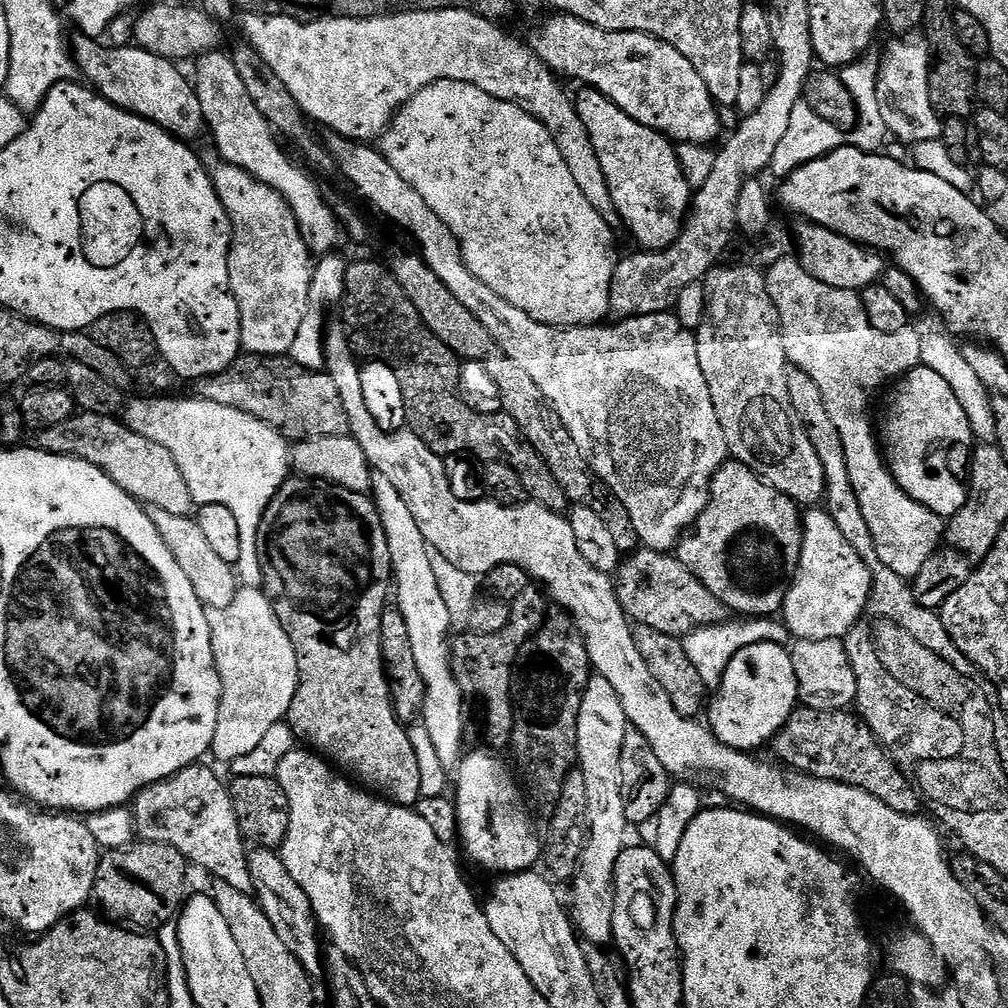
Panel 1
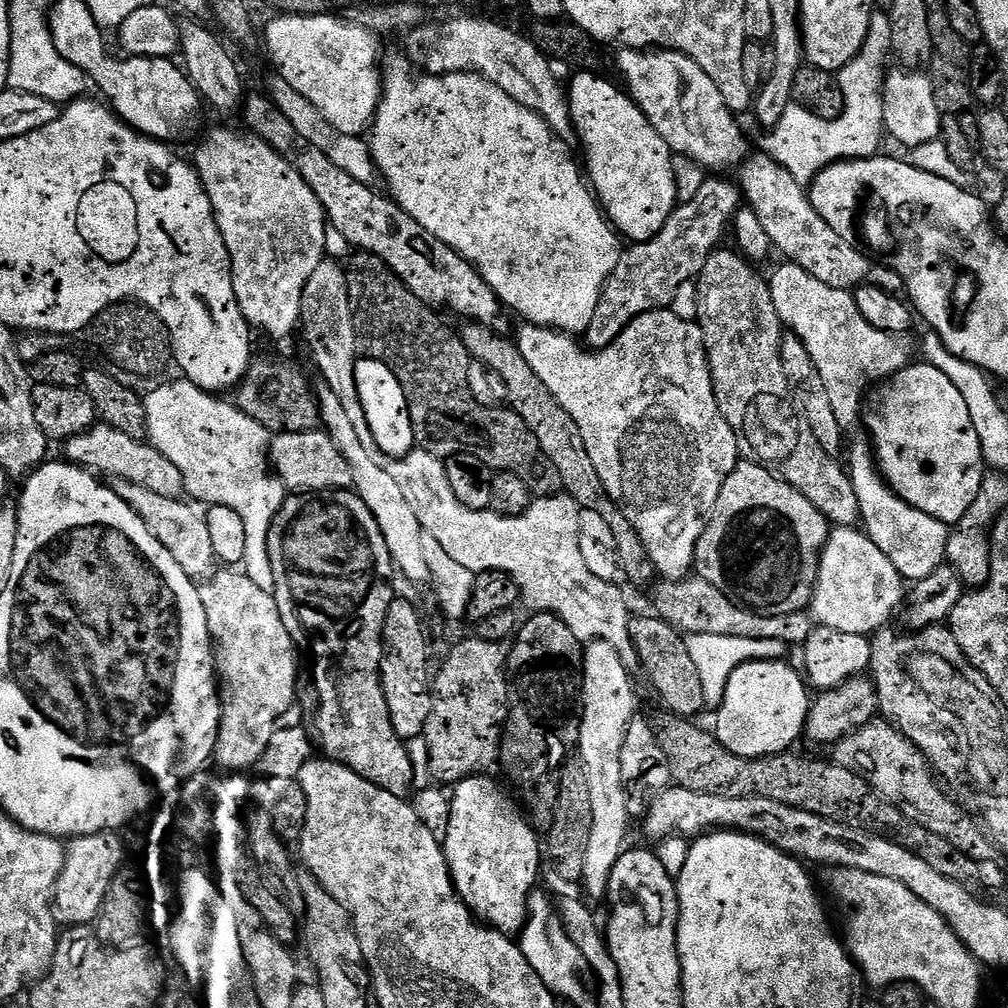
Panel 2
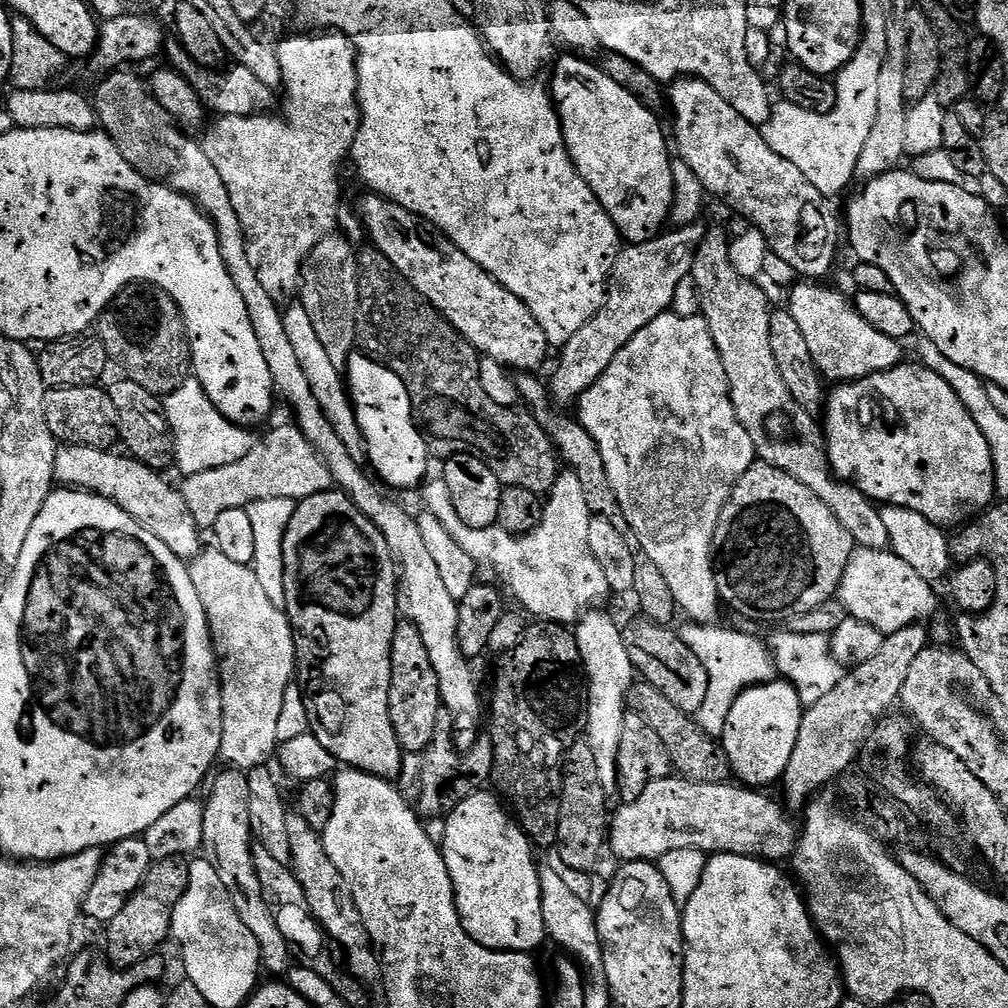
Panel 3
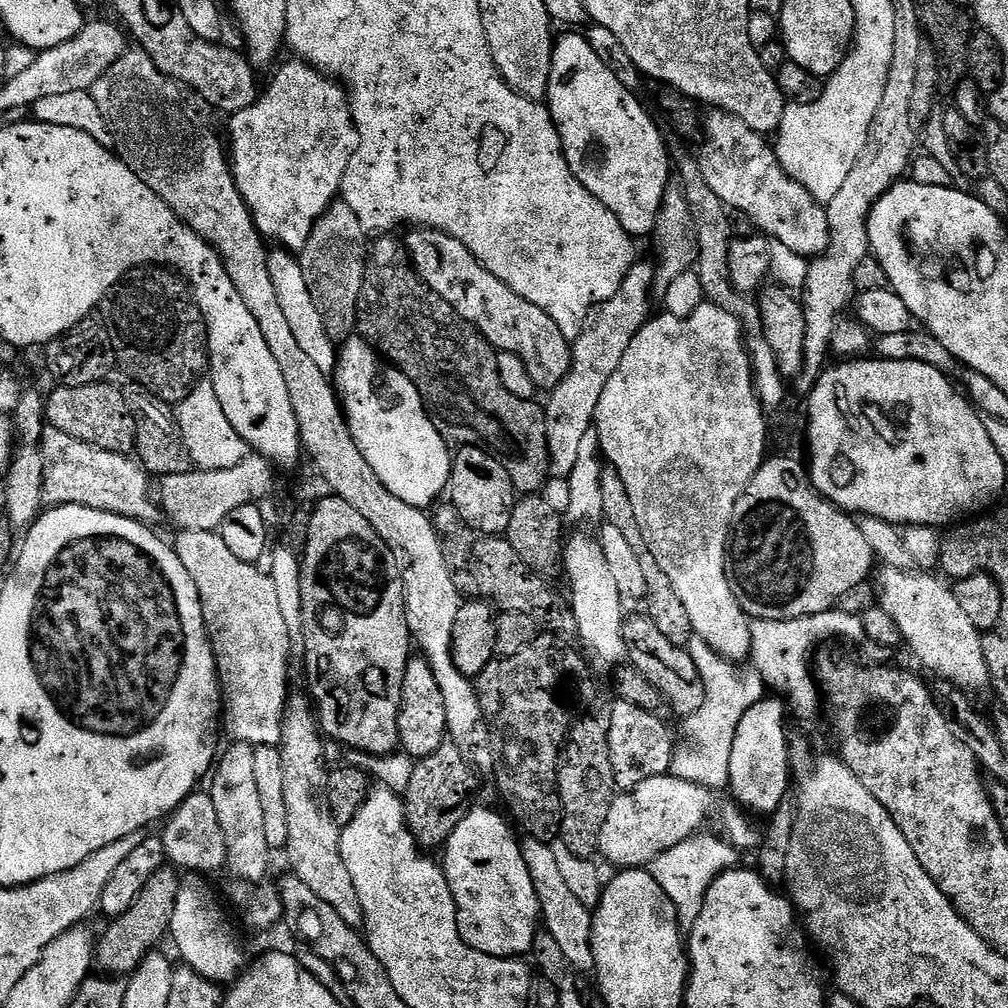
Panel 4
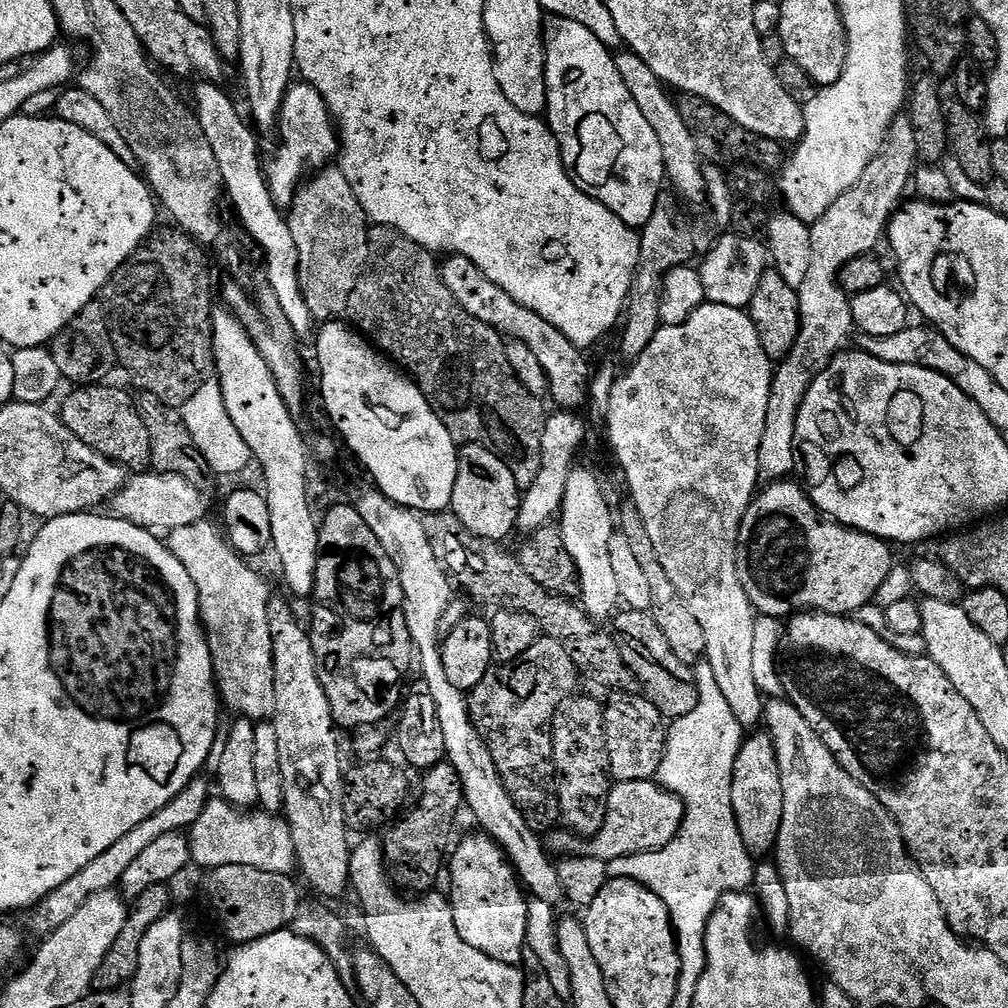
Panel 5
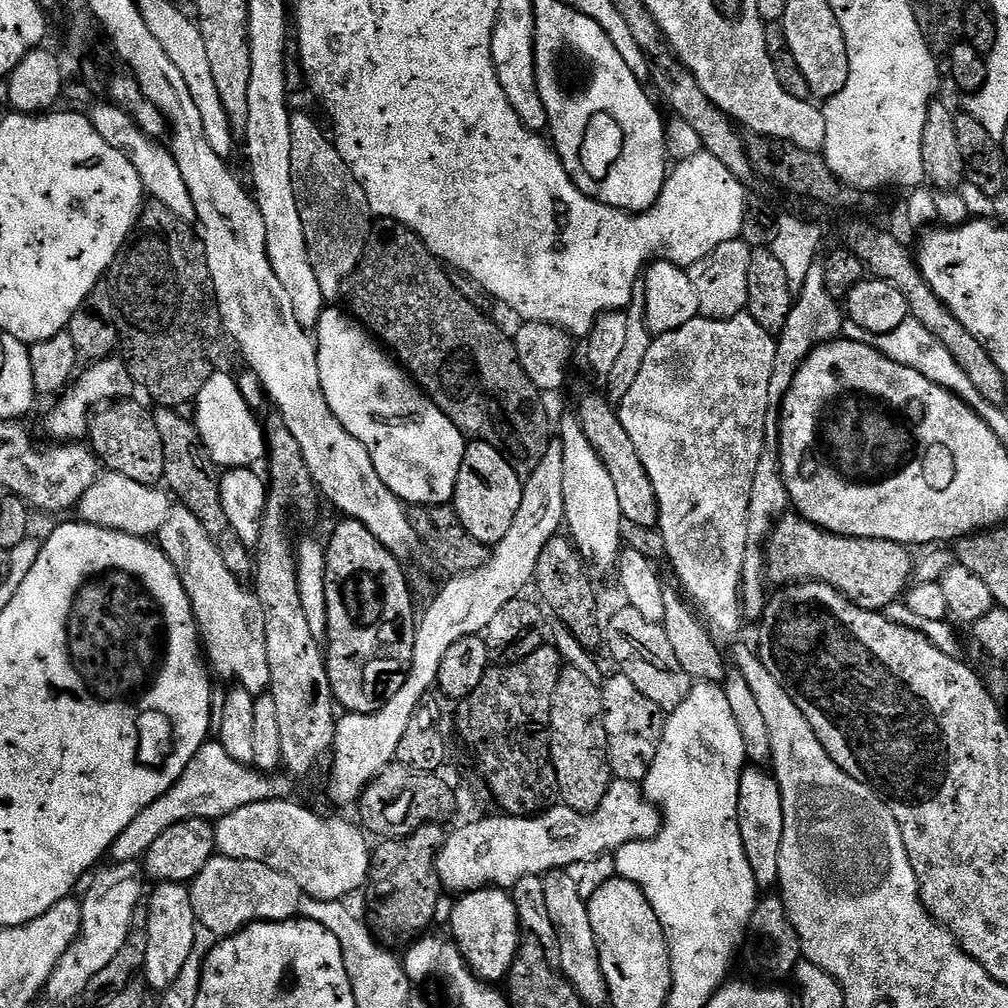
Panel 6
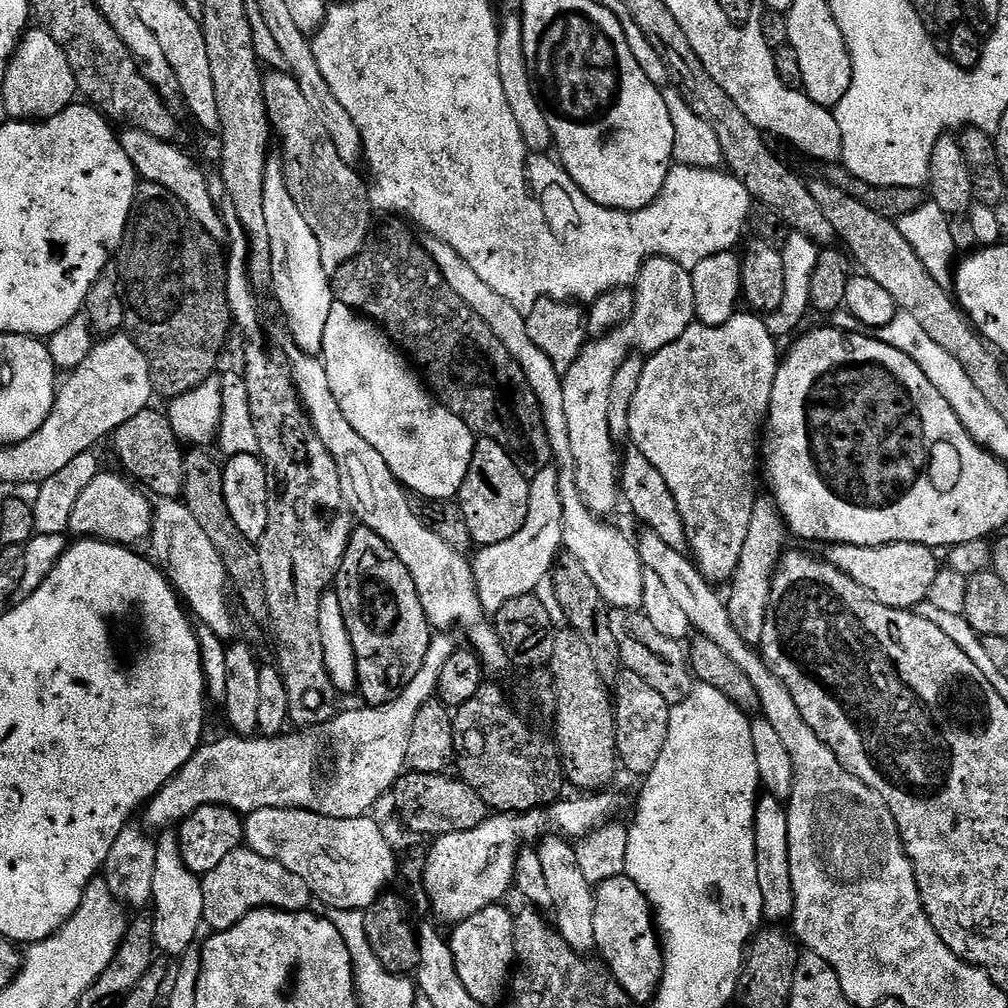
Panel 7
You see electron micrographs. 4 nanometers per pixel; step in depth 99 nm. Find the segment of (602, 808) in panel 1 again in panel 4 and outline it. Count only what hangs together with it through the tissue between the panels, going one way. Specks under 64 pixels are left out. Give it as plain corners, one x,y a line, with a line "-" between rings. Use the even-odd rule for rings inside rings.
572,536
568,540
567,537
562,548
562,568
568,571
568,584
572,587
570,607
576,619
578,637
588,647
587,655
600,664
623,665
628,655
624,645
626,604
618,594
618,586
610,575
610,569
606,567
606,558
602,554
599,539

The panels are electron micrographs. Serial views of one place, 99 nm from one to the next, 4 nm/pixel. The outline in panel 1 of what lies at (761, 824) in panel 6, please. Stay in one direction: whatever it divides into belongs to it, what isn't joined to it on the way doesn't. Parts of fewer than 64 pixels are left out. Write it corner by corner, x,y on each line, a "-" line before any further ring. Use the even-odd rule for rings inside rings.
762,642
761,644
755,644
754,646
746,646
746,650
738,650
738,654
734,654
734,658
730,662
730,666
726,666
726,674
722,678
722,682
715,689
716,697
711,697
710,703
706,708
706,716
708,712
708,720
706,719
707,727
712,729
716,738
723,742
726,746
736,748
739,752
746,752
749,754
755,753
755,748
771,745
772,739
778,734
778,730
782,730
782,726
791,718
793,712
798,707
798,701
800,698
800,691
798,690
798,678
794,674
794,662
792,661
792,653
785,645
771,644
770,642

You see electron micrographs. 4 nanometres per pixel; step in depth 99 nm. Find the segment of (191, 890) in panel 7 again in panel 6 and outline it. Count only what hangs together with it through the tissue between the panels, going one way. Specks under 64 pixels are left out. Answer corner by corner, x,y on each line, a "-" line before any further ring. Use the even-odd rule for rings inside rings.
164,882
153,888
156,889
153,892
151,889
146,900
146,908
148,904
148,920
146,919
148,945
146,946
146,962
142,969
142,976
145,976
143,979
151,991
153,988
158,994
164,994
182,973
182,968
191,954
197,920
194,906
191,905
188,884

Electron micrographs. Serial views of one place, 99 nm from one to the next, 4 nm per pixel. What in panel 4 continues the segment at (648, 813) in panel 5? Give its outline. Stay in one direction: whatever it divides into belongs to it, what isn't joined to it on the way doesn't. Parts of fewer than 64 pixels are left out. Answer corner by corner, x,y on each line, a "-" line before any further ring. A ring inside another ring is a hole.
671,774
646,778
646,782
621,791
612,801
610,814
606,814
606,826
602,826
599,855
604,855
610,863
617,864
615,867
620,870
651,865
666,850
674,850
674,846
686,842
703,829
700,827
716,812
716,796
717,793
711,788
703,788
700,784
686,782

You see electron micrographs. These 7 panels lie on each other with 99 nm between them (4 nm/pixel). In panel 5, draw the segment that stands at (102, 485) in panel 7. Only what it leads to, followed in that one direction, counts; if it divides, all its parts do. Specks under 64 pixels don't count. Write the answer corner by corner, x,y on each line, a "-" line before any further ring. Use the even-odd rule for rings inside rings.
155,470
133,476
136,476
133,480
132,477
125,479
123,488
110,501
110,507
113,508
111,511
116,519
125,520
157,534
167,534
178,530
178,526
190,526
205,519
207,512
204,511
208,508
204,501
205,493
184,478

